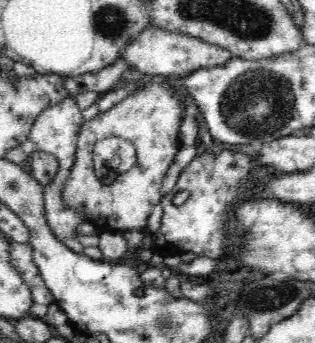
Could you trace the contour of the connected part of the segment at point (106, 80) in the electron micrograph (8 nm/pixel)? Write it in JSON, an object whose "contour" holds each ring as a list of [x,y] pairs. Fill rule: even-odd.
{"contour":[[[119,56],[115,65],[98,70],[98,72],[86,72],[78,76],[62,75],[62,77],[64,77],[64,85],[68,89],[69,96],[76,98],[80,93],[86,91],[94,91],[99,94],[110,91],[128,68],[125,58]]]}

